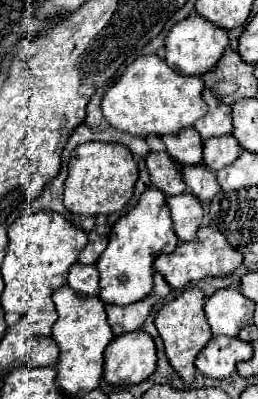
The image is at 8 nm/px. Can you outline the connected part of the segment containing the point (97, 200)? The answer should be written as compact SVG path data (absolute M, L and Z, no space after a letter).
M86 142L80 144L68 164L68 178L64 184L64 206L72 214L98 216L112 214L126 208L134 194L134 184L138 182L138 164L132 152L114 142Z

